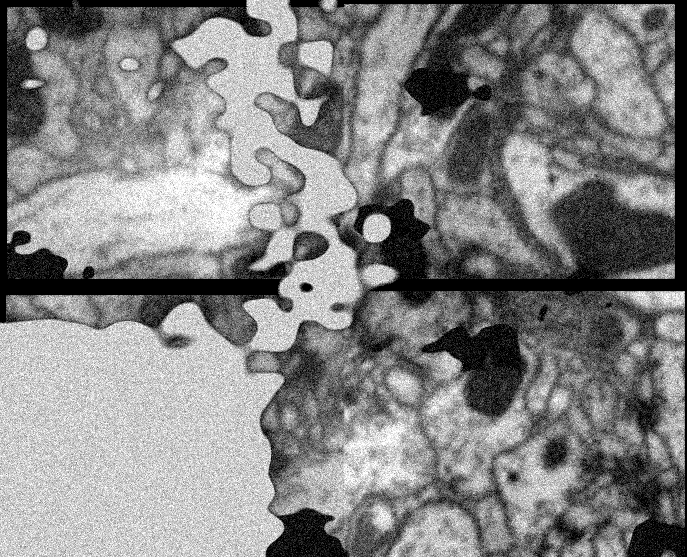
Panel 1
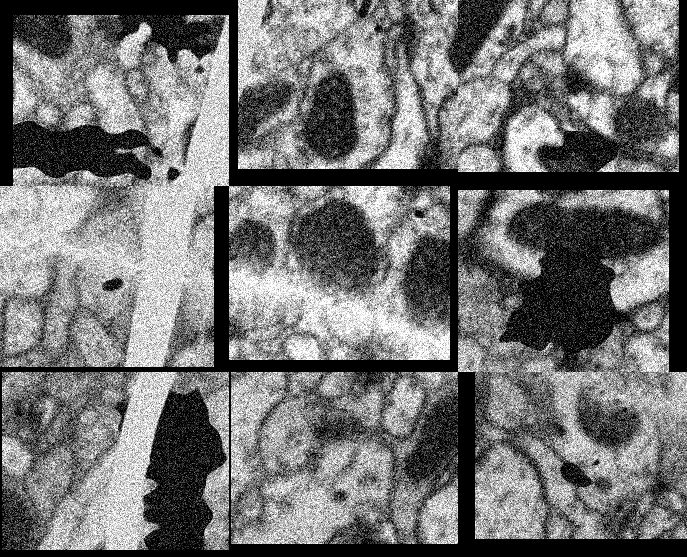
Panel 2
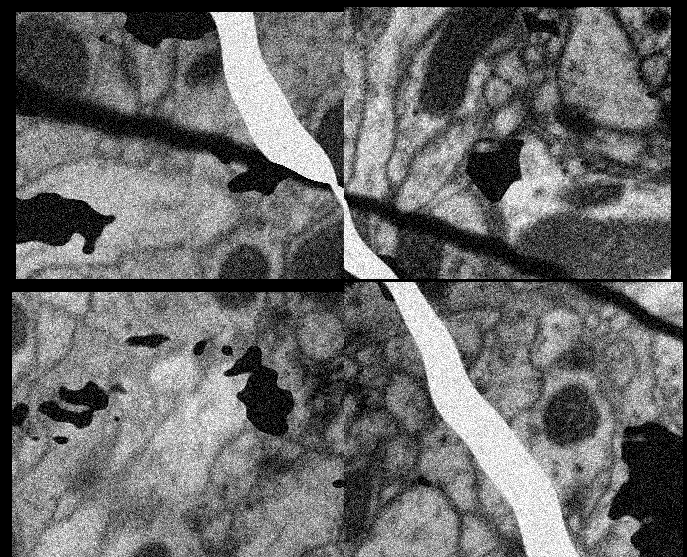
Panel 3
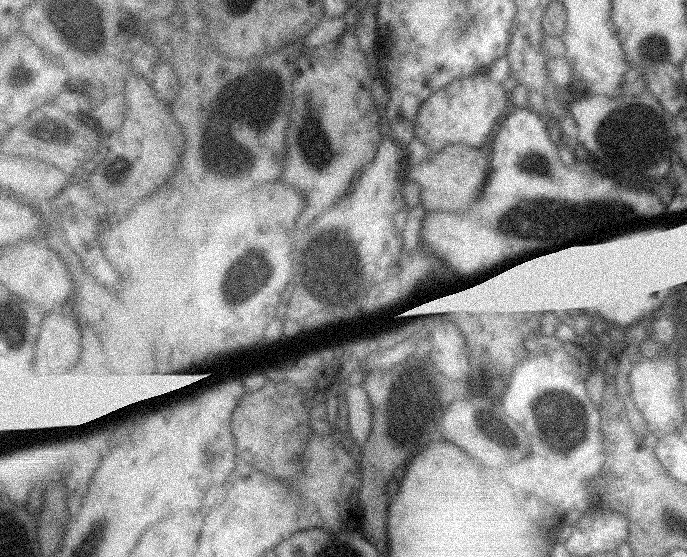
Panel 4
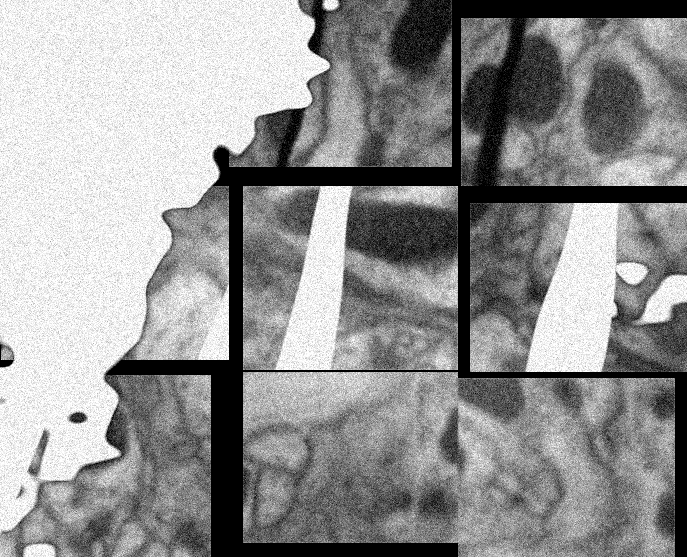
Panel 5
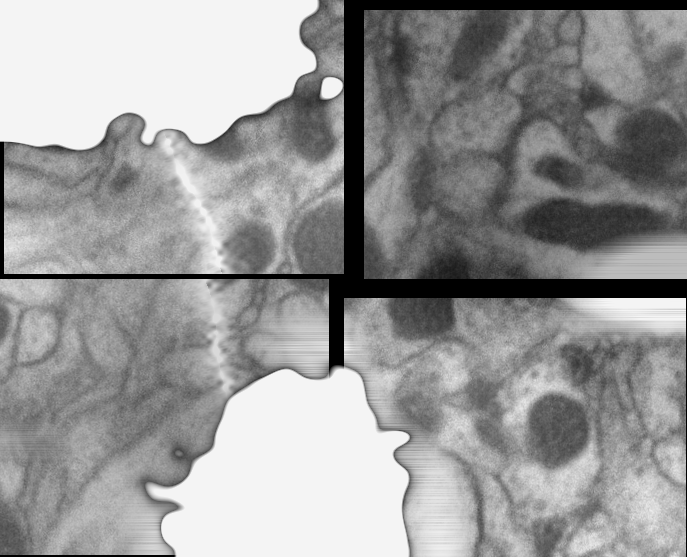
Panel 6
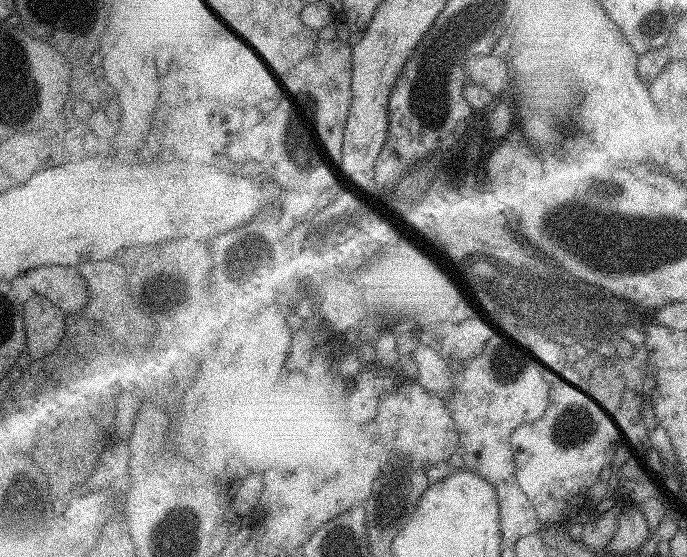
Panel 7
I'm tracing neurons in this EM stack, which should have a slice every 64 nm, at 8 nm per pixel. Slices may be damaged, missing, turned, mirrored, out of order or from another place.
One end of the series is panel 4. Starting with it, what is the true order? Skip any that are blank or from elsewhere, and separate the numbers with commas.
4, 6, 2, 5, 3, 7, 1

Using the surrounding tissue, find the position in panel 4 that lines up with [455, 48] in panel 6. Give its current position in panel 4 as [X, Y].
[438, 38]

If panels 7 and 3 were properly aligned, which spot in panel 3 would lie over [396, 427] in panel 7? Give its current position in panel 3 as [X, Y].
[354, 447]

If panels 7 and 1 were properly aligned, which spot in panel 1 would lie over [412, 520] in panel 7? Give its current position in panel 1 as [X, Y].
[395, 541]

